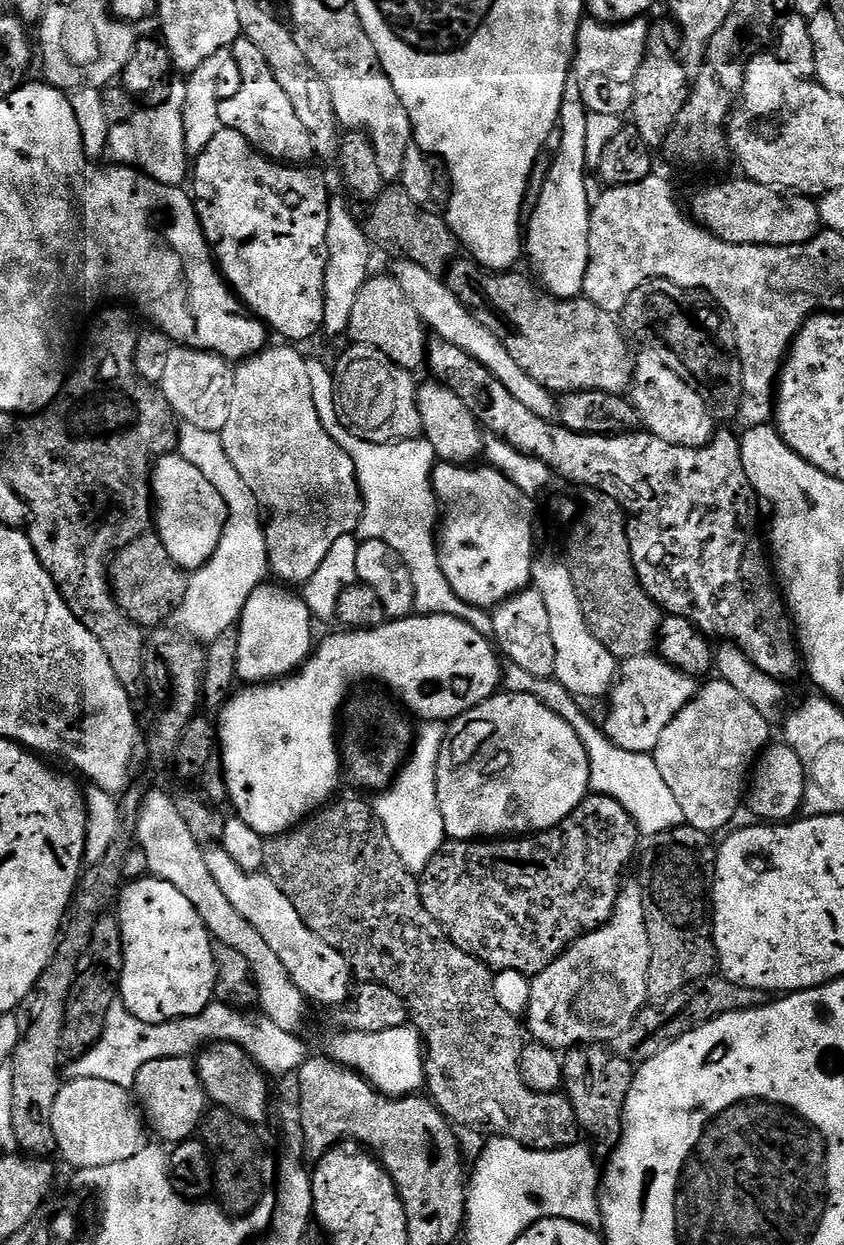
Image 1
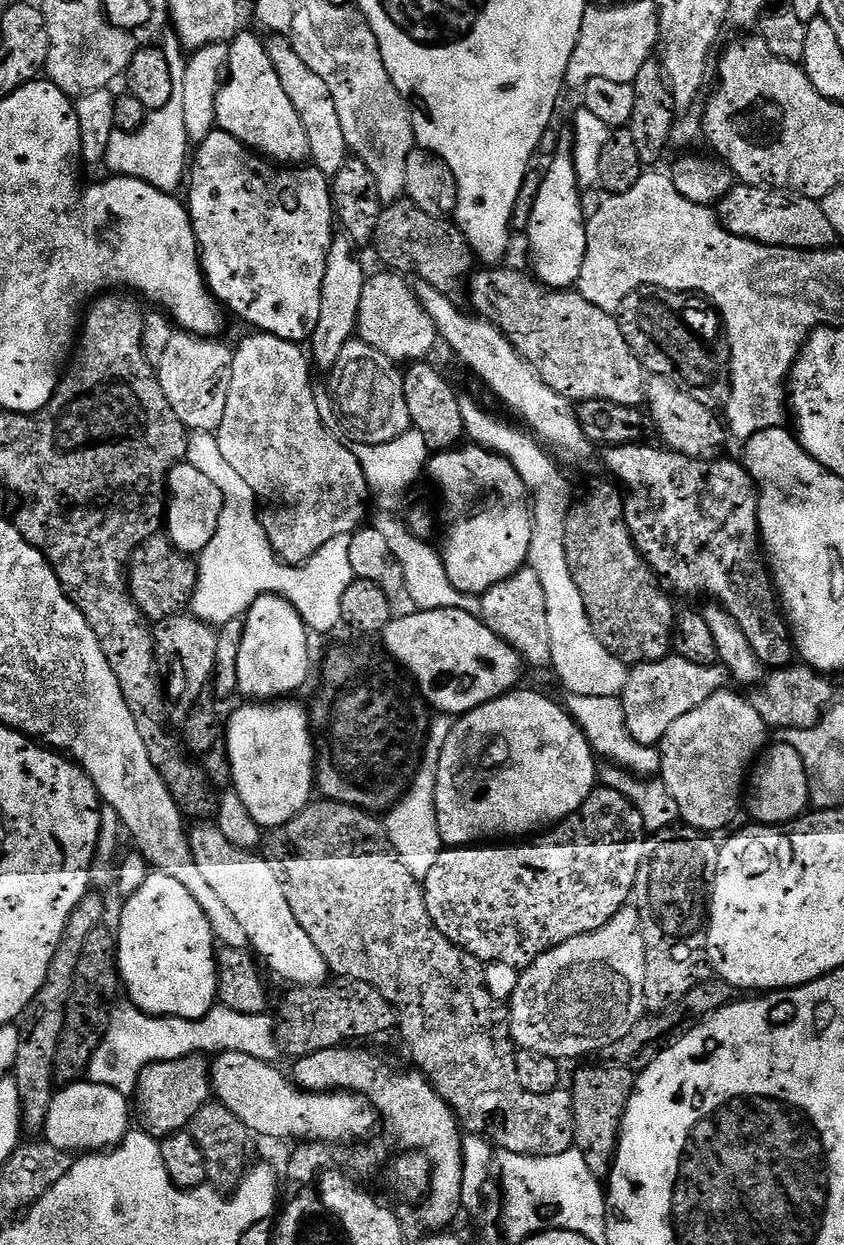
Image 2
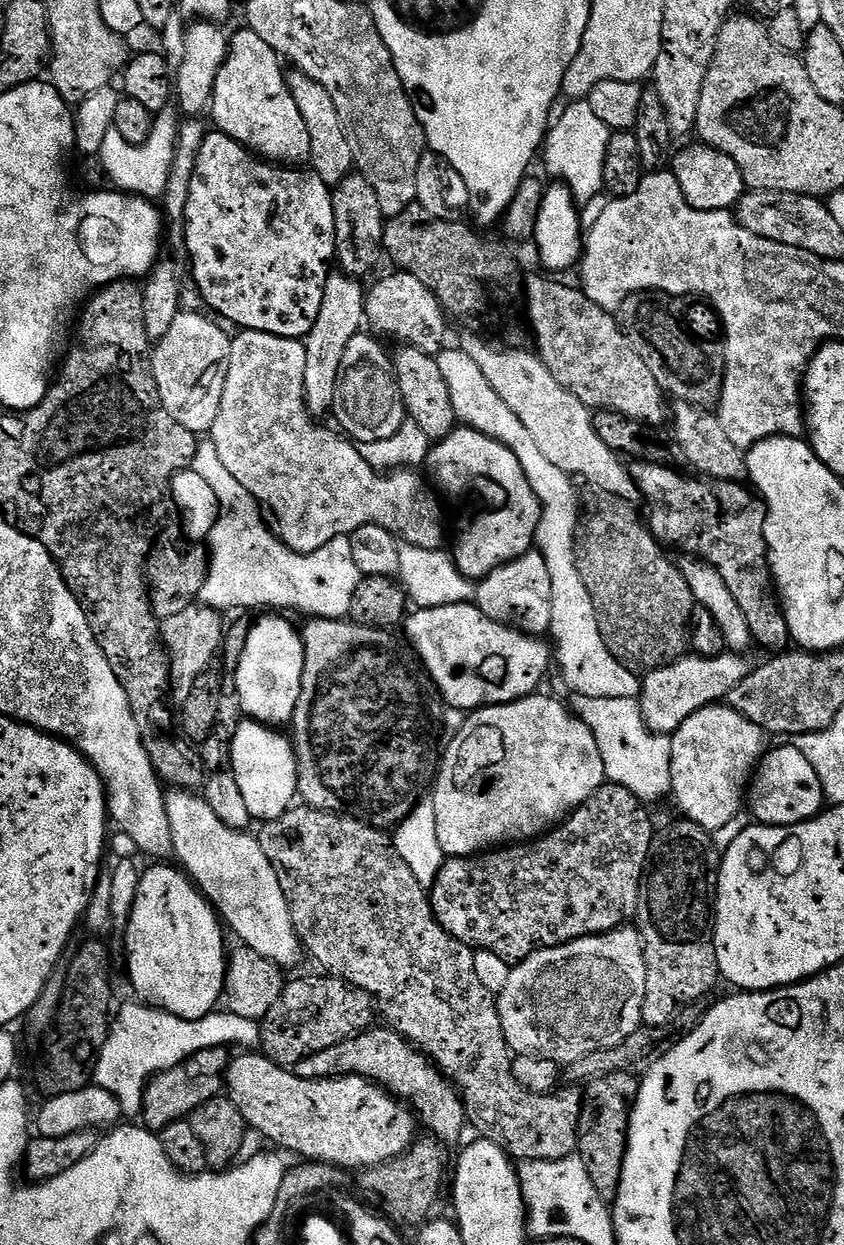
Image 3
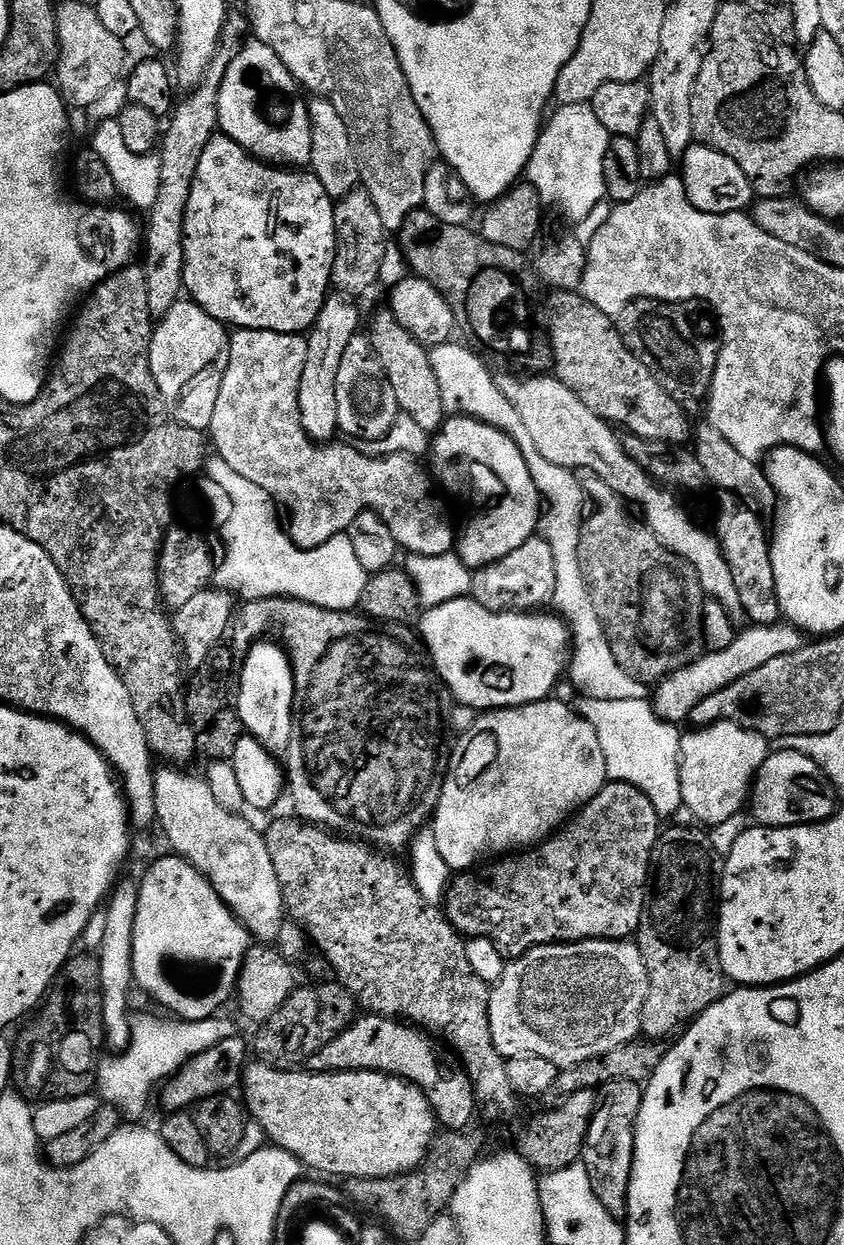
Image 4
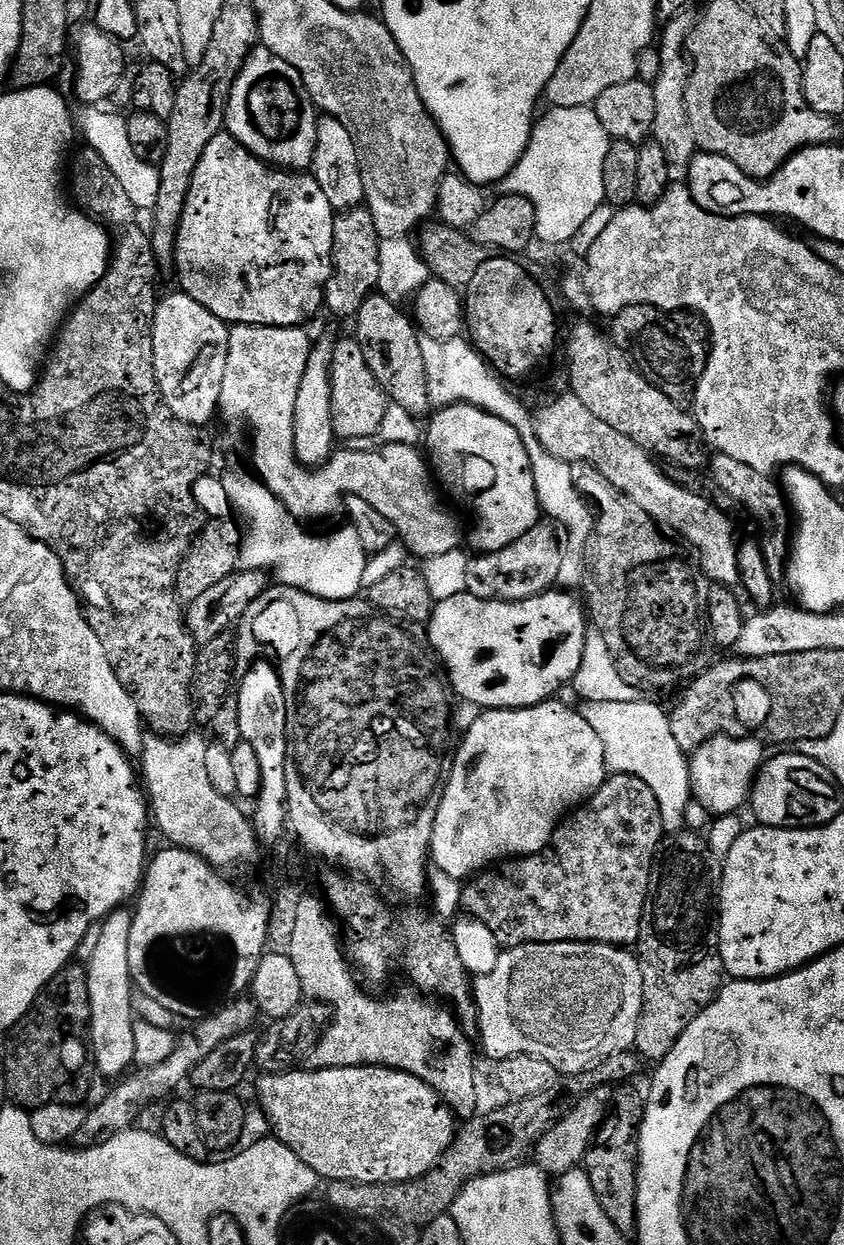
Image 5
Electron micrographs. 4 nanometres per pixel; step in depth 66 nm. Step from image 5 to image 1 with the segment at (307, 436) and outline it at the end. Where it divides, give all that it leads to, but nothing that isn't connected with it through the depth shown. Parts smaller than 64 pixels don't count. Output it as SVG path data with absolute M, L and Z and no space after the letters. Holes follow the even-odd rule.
M333 195L328 202L328 225L326 226L326 282L324 283L323 331L332 336L343 337L350 326L350 314L358 298L358 290L368 281L374 249L368 243L368 235L352 217L348 204L342 197Z

